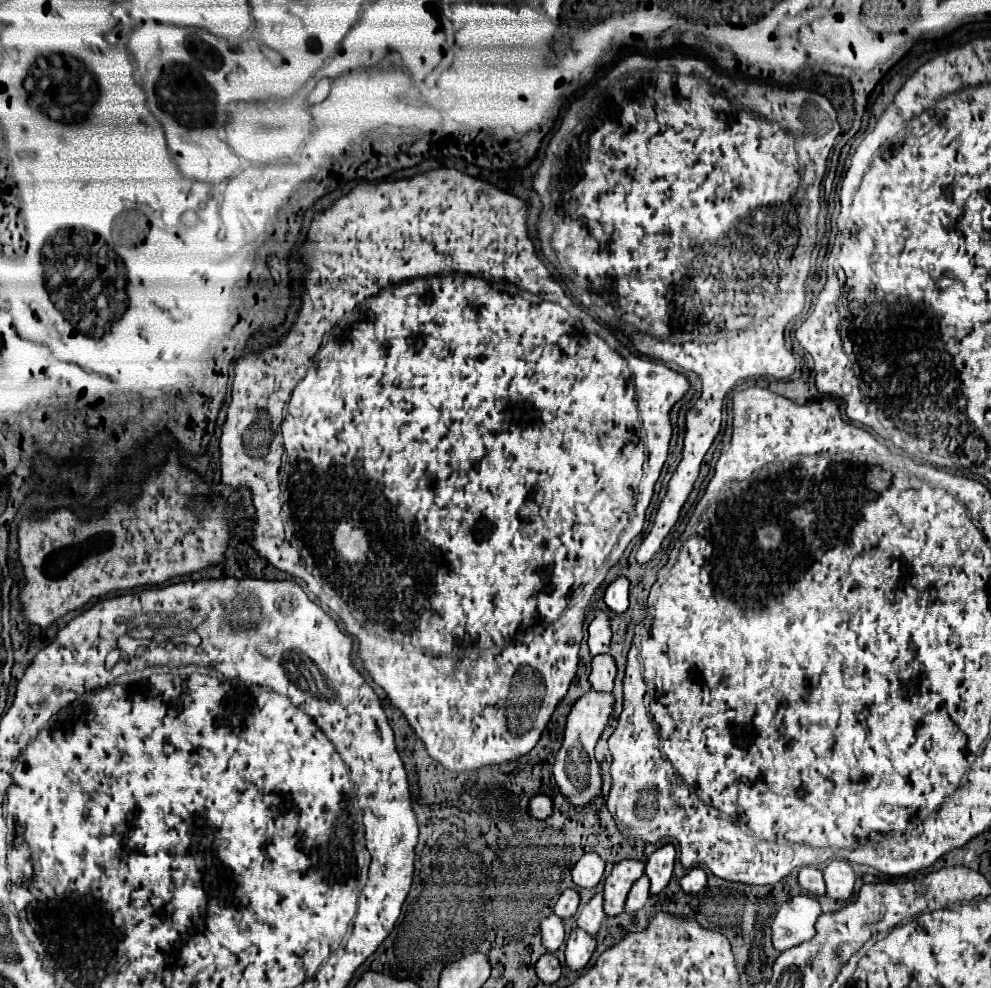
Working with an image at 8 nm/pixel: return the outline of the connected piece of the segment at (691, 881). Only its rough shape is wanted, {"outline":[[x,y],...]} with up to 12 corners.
{"outline":[[692,868],[680,880],[686,894],[698,894],[706,888],[706,874]]}

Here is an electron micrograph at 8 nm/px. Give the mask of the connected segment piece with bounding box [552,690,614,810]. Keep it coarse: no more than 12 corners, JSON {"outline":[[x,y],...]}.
{"outline":[[600,692],[568,714],[552,772],[576,810],[602,794],[596,746],[614,704]]}

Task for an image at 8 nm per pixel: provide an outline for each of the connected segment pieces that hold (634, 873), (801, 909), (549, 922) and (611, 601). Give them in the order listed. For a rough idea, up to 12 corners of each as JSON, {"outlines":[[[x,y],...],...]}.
{"outlines":[[[624,860],[604,882],[608,918],[624,910],[632,884],[644,862]],[[794,896],[772,922],[772,944],[784,952],[810,940],[822,914],[814,896]],[[548,916],[540,924],[542,946],[556,952],[564,944],[564,922]],[[618,576],[606,590],[610,612],[628,608],[628,580]]]}

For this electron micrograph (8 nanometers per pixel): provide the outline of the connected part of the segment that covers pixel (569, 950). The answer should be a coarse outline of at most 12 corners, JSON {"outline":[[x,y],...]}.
{"outline":[[572,930],[564,950],[568,970],[586,968],[596,938]]}

